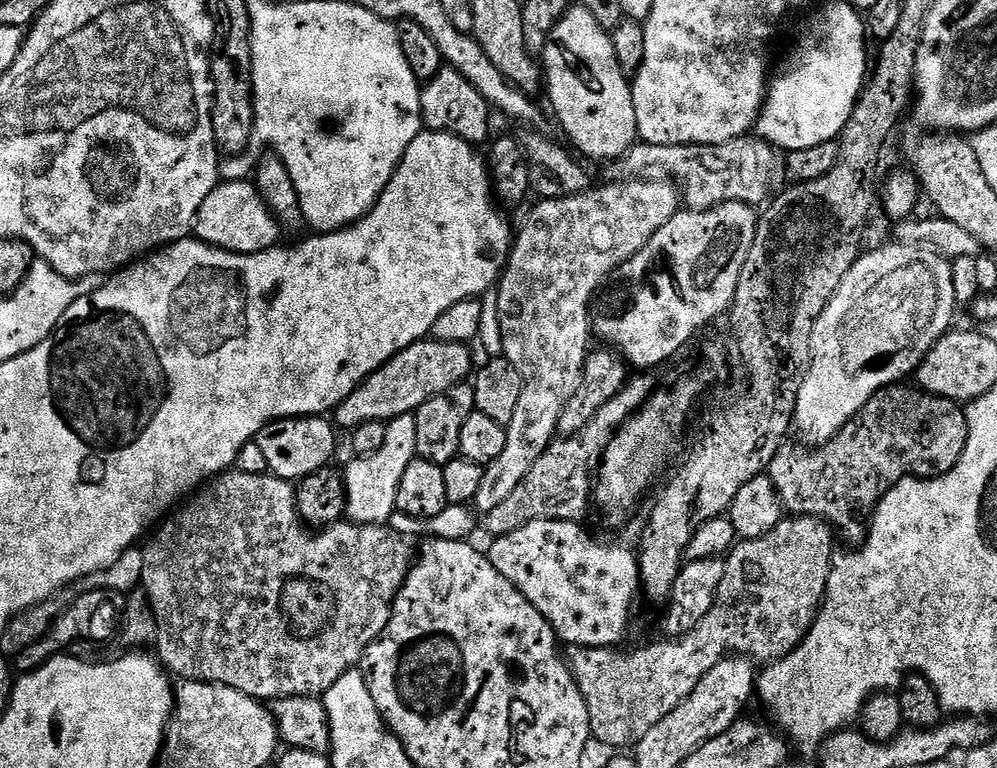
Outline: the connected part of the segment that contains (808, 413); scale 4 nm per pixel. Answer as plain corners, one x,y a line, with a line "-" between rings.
889,242
885,248
861,254
814,326
812,365
798,390
794,417
799,439
808,446
833,440
875,392
911,377
931,348
953,327
952,315
956,311
951,263
931,248

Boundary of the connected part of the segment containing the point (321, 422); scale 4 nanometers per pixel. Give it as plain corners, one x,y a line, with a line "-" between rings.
287,416
285,420
271,420
262,426
254,442
262,449
271,475
289,482
299,482
314,474
314,470
322,470
333,463
332,455
336,452
335,431
337,429
333,421
324,416

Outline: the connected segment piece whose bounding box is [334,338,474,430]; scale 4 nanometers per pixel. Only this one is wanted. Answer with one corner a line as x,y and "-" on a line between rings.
425,338
402,350
386,362
370,378
359,384
348,398
334,410
334,420
341,429
351,430
368,420
385,422
399,416
411,416
430,398
465,383
473,375
473,349
458,342
442,342

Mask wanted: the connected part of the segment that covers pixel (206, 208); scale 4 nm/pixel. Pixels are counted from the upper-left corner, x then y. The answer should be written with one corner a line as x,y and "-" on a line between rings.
224,180
217,184
214,190
210,190
206,202
202,202
202,210
198,210
194,229
195,239
215,248
238,254
254,254
255,252
265,252
267,248
275,248
281,243
280,234
282,235
282,227
279,221
264,204
254,183
248,180

